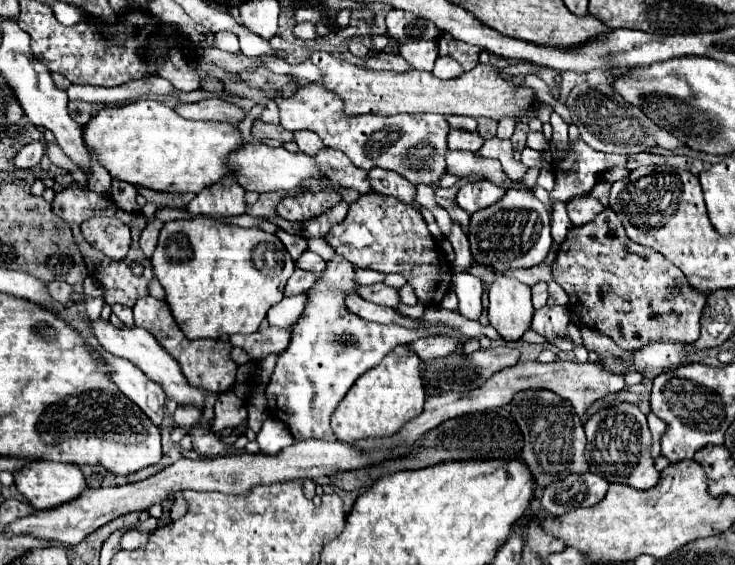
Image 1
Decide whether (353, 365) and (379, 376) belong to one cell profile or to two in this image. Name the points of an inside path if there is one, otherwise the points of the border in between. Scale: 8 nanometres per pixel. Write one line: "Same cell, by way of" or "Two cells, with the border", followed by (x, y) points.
Two cells, with the border (347, 393), (350, 387), (353, 387), (354, 383), (360, 378), (360, 375), (366, 374), (366, 371), (377, 367), (382, 362), (382, 359), (391, 351)

